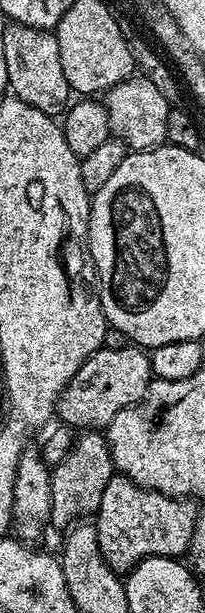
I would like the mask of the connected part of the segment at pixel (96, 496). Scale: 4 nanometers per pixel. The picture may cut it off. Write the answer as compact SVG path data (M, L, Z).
M84 432L73 441L70 452L57 466L51 467L52 517L51 525L71 527L73 524L95 515L102 504L102 492L110 484L114 467L108 439L100 432Z

